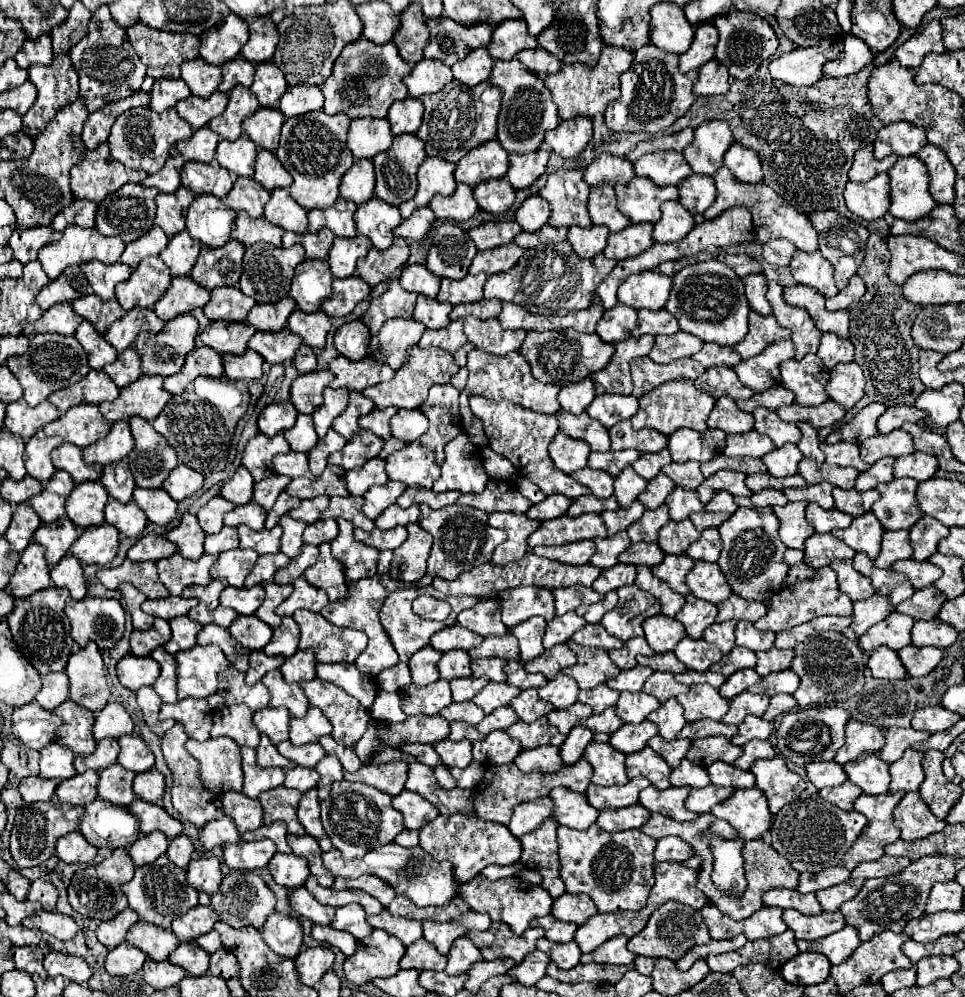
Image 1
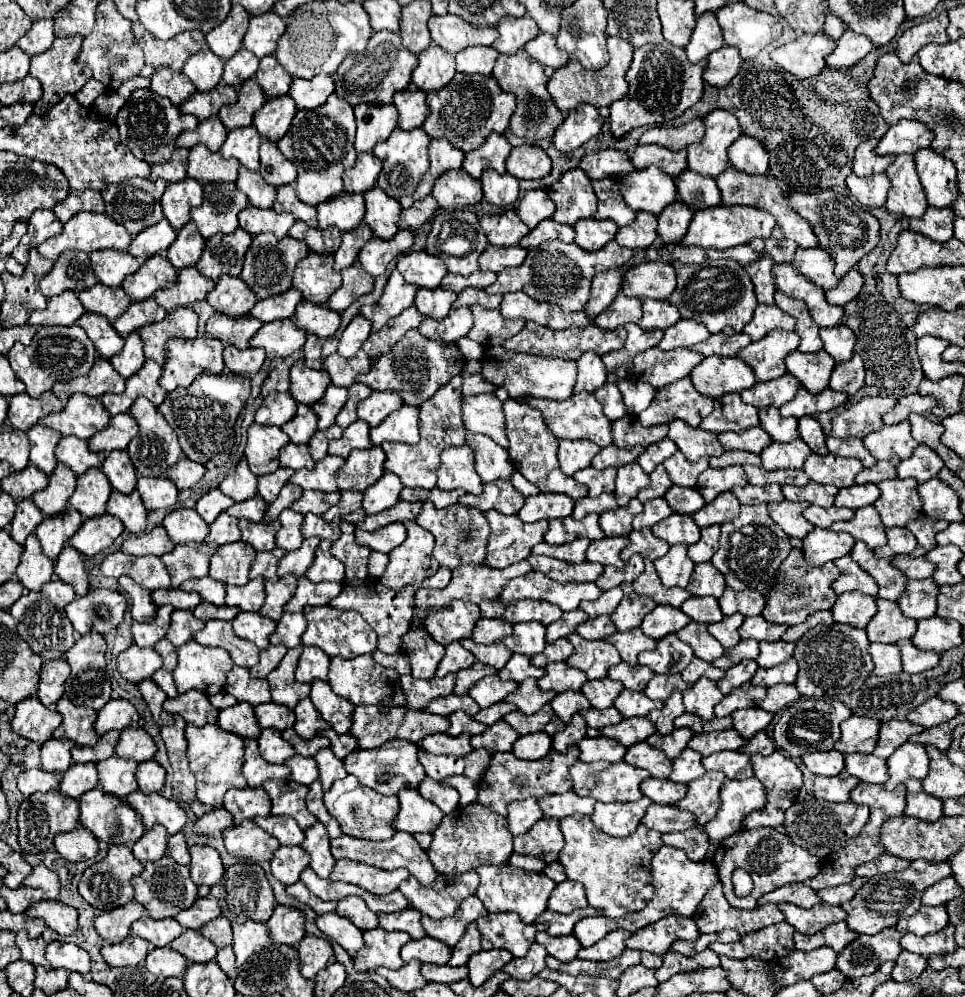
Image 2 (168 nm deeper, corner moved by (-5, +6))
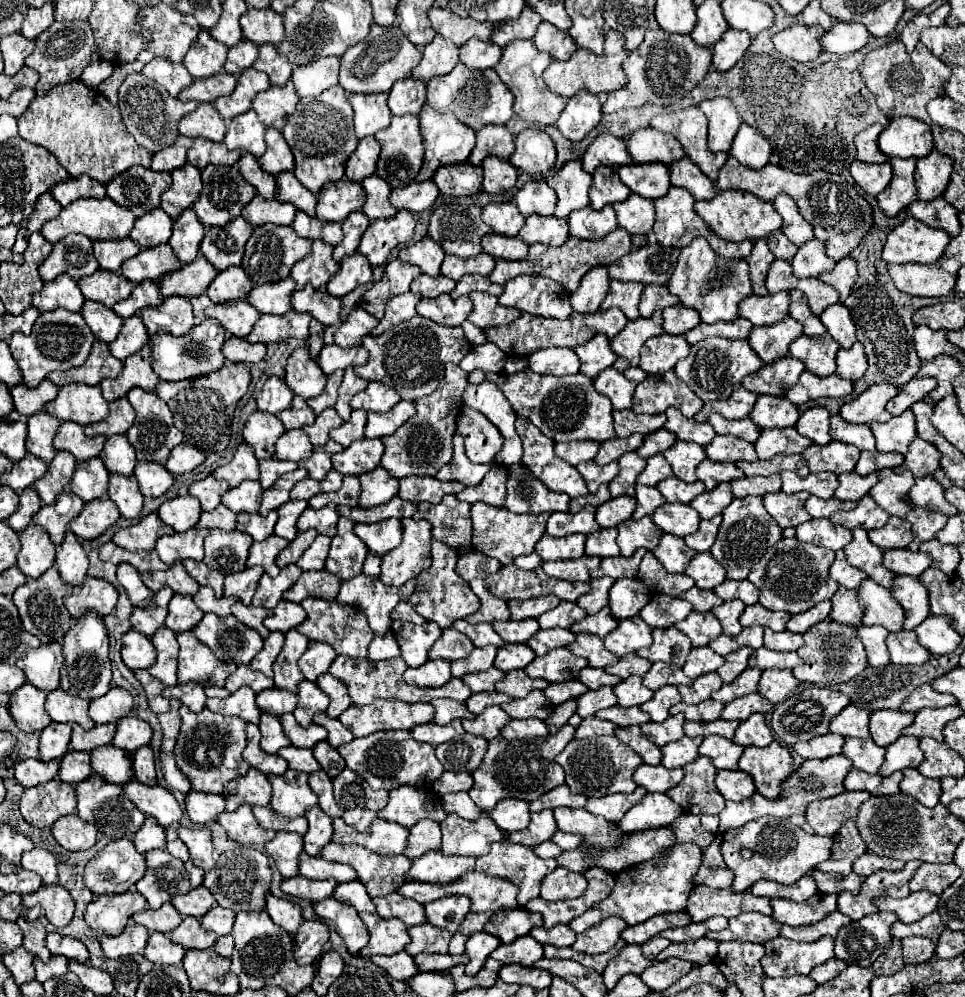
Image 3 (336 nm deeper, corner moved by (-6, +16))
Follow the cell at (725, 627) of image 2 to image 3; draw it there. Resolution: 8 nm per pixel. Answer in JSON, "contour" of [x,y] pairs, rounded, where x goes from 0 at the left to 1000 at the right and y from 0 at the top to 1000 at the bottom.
{"contour":[[[758,602],[758,604],[749,604],[747,608],[741,608],[737,614],[745,620],[749,628],[749,636],[764,638],[770,632],[766,626],[766,618],[770,616],[770,612],[772,612],[772,606],[768,602]]]}

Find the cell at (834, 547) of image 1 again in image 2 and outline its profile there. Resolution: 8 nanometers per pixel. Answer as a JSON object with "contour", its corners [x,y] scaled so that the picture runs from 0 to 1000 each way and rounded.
{"contour":[[[844,530],[831,544],[833,544],[831,554],[835,564],[856,566],[881,556],[887,542],[881,540],[881,536],[868,536],[864,532]]]}

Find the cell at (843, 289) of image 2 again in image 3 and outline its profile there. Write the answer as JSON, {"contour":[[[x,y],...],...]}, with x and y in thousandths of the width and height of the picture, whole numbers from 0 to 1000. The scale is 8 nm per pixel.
{"contour":[[[882,257],[872,259],[867,263],[867,267],[861,273],[853,273],[849,277],[849,281],[853,281],[855,285],[861,285],[869,293],[869,303],[876,303],[876,299],[880,297],[884,285],[888,283],[888,267],[886,267],[886,261]]]}

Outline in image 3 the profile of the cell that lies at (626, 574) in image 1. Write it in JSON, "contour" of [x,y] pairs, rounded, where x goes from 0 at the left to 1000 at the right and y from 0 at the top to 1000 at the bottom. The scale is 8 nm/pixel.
{"contour":[[[662,552],[658,554],[654,560],[625,560],[623,562],[623,568],[612,572],[612,578],[615,580],[621,580],[621,578],[631,578],[635,582],[641,582],[641,580],[656,580],[662,572],[662,564],[666,560],[670,552]]]}

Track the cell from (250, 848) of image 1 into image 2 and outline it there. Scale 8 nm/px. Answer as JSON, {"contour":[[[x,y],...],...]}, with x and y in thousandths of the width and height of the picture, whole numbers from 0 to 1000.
{"contour":[[[255,822],[232,835],[232,849],[238,859],[272,865],[284,861],[284,855],[290,851],[290,845],[274,832],[267,832],[261,822]]]}

